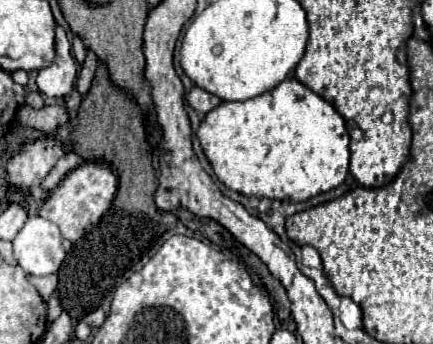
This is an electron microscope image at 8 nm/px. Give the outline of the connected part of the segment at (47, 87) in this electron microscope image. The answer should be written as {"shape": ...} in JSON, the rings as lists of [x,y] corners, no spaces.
{"shape":[[[57,26],[57,54],[49,68],[39,70],[37,86],[49,98],[65,98],[75,88],[77,78],[77,60],[71,54],[71,44],[67,40],[65,30]]]}

